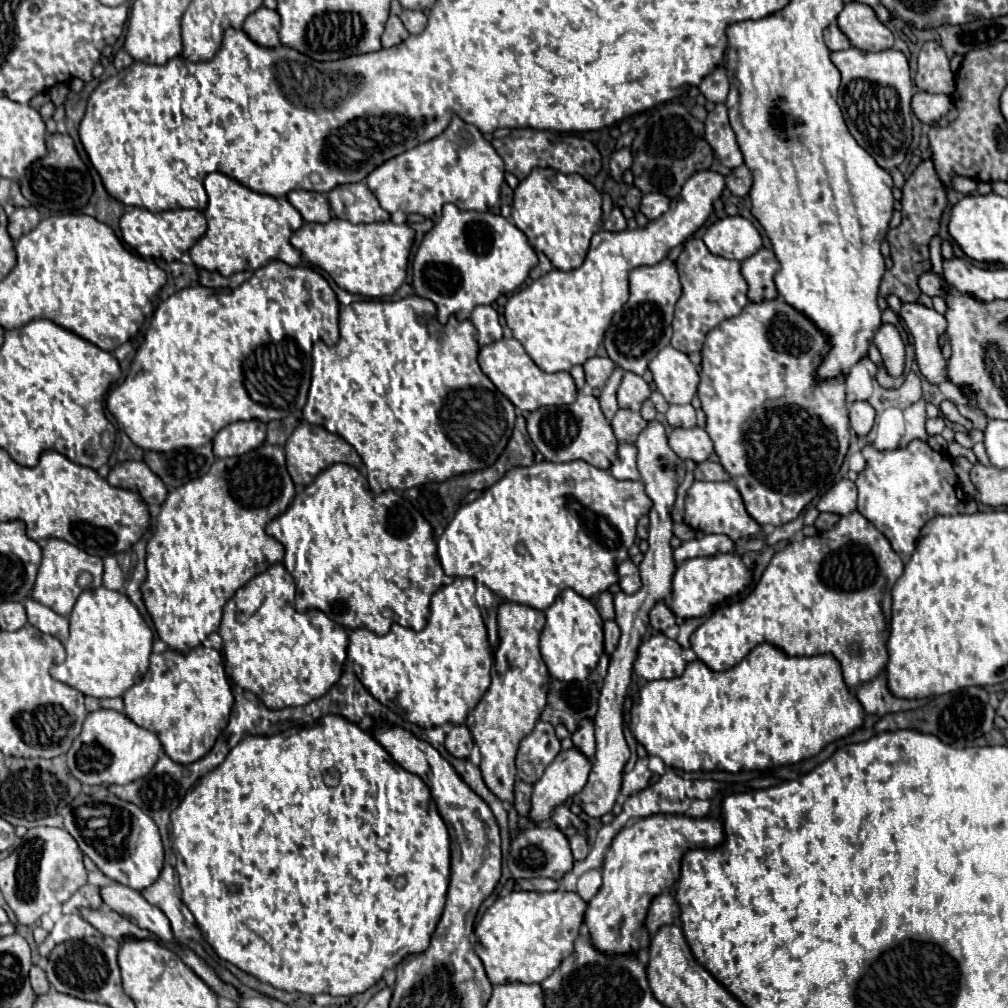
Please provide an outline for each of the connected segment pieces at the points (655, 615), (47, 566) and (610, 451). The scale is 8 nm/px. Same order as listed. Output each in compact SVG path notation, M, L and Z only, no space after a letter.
M657 602L655 608L651 610L649 614L649 622L655 630L659 632L665 632L669 626L675 624L675 614L671 612L671 608L665 604L665 602Z
M49 538L47 546L43 548L43 562L41 562L37 582L35 582L31 596L35 596L35 600L39 600L41 604L47 604L49 608L55 608L55 612L59 612L61 616L67 616L73 610L77 596L81 594L81 588L77 586L77 578L83 572L93 574L97 584L99 584L99 574L101 574L101 584L103 584L103 560L99 556L87 554L85 550L73 544L67 544L65 540Z
M577 394L577 400L569 406L557 408L539 408L527 414L527 432L533 440L535 448L545 456L549 462L571 462L571 460L585 460L595 468L607 470L611 460L615 458L617 440L611 430L609 420L603 416L599 408L599 400L593 394Z

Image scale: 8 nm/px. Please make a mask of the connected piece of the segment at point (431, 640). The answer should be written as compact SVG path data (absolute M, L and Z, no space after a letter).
M455 578L449 586L441 586L431 598L427 626L421 632L401 628L399 624L393 624L391 630L383 636L367 628L351 630L346 660L353 660L355 676L373 694L373 698L389 706L393 712L401 714L405 720L423 728L443 726L445 722L463 724L467 714L487 692L493 664L487 628L483 624L481 610L475 602L475 582L471 578Z

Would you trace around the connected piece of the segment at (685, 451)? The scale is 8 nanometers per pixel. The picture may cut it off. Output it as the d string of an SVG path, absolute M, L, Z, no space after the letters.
M675 428L669 436L671 450L683 458L693 462L703 462L713 452L713 442L705 430L695 428Z

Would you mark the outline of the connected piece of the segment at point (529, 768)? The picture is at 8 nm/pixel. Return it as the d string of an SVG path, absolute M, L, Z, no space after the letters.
M539 720L531 736L521 740L519 744L519 752L515 760L517 778L533 786L543 776L543 770L555 760L559 750L561 750L561 742L555 736L553 724Z

